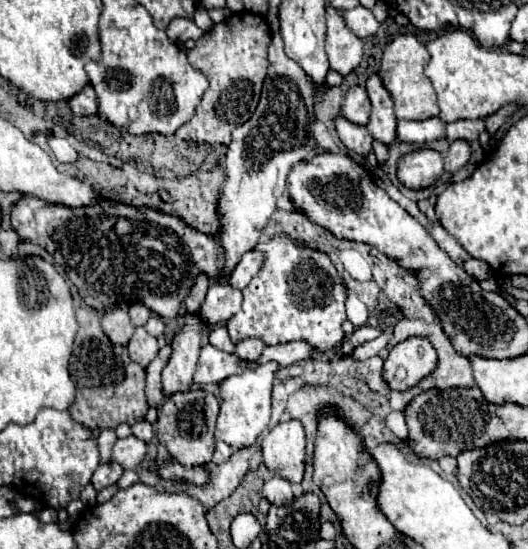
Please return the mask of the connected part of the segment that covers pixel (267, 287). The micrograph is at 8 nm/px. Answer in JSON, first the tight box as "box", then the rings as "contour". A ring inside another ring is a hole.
{"box":[225,234,347,350],"contour":[[[277,234],[275,238],[263,240],[255,246],[265,254],[265,264],[259,274],[251,280],[251,284],[243,290],[243,306],[241,310],[229,318],[225,328],[229,330],[229,338],[233,344],[245,338],[261,338],[265,344],[285,344],[293,340],[307,340],[315,350],[333,350],[337,348],[345,334],[341,330],[341,322],[347,318],[345,314],[345,286],[341,276],[337,274],[333,262],[325,252],[313,248],[301,248],[297,240],[291,240],[287,234]]]}

